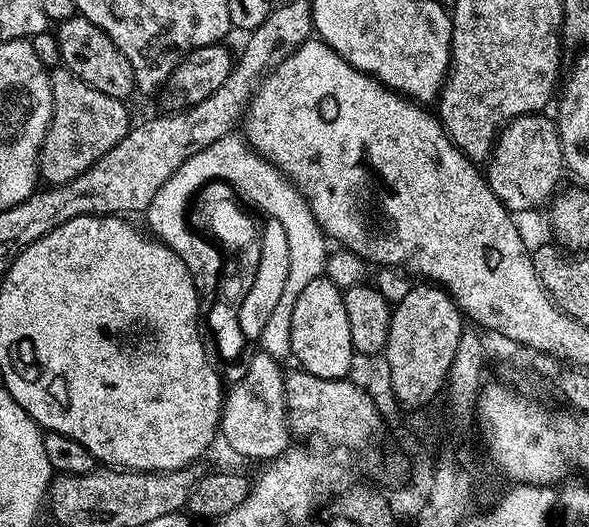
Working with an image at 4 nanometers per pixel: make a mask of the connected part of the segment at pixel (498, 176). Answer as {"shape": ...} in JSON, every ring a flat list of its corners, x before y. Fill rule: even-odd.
{"shape":[[534,114,532,116,515,118,501,129,493,145,493,155,487,161,487,167,489,167,489,172,487,168,489,189,493,191,495,198,499,198,501,205,510,214,529,212,532,208,543,207,542,209,544,209,562,187,561,179,567,176,557,121,550,117,548,120,547,117,548,115,545,114]]}

